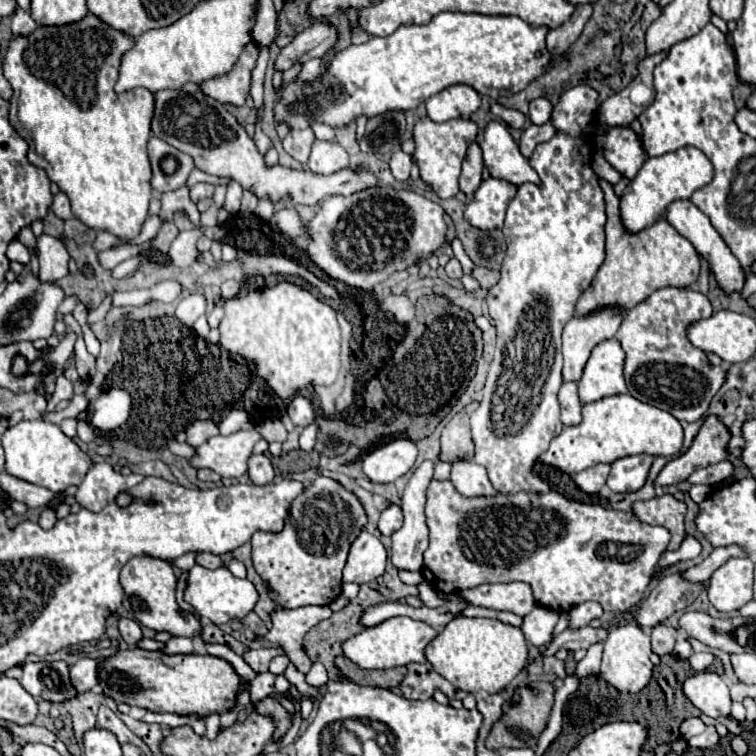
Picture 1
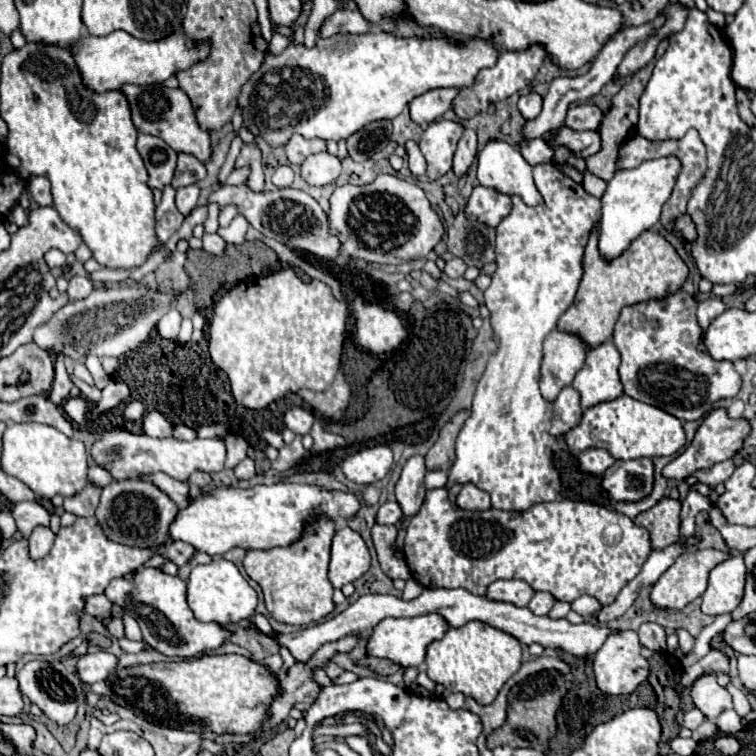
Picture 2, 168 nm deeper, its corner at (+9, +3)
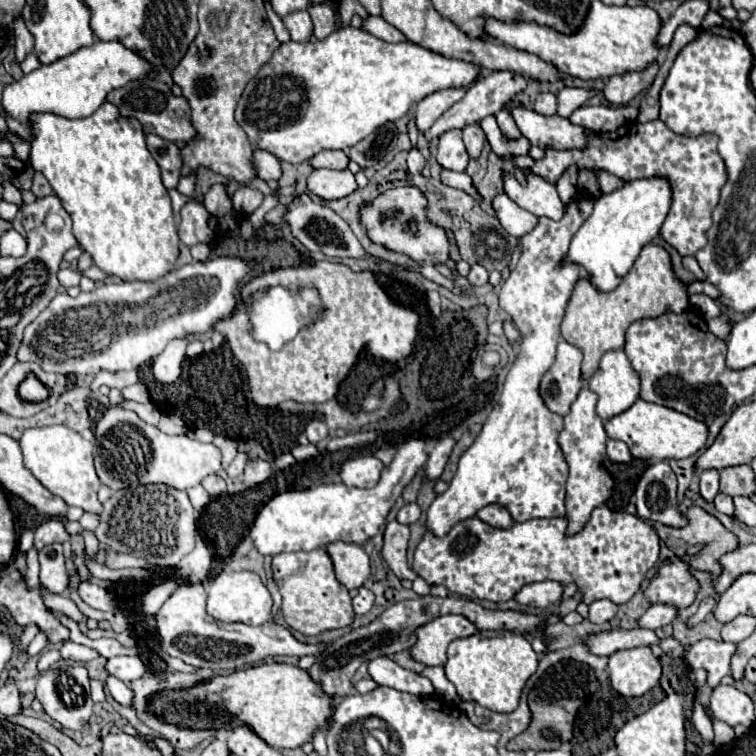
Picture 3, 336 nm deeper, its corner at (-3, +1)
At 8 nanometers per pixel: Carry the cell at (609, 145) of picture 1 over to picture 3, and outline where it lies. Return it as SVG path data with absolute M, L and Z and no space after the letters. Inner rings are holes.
M508 101L504 107L510 111L518 129L532 145L538 145L542 149L546 145L554 145L556 149L568 149L568 147L584 147L584 143L588 141L584 139L584 127L572 125L568 123L568 119L560 115L546 117L526 109L518 101Z

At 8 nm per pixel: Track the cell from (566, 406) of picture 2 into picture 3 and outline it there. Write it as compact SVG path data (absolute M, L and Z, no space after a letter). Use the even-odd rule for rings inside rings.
M582 387L582 391L578 393L578 399L572 403L570 413L564 417L564 429L558 439L562 453L570 465L570 475L566 481L566 519L568 519L566 535L568 537L580 533L588 523L590 513L596 507L604 505L614 491L614 479L604 467L608 437L606 437L602 419L594 411L596 401L598 401L598 395L588 387Z

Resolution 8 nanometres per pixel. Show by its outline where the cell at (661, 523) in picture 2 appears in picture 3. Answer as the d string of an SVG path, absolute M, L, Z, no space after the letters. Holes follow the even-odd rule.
M694 505L694 507L690 507L686 513L688 513L688 519L690 519L688 527L684 527L684 529L672 529L672 527L658 525L658 537L672 549L672 553L676 553L676 555L680 555L680 557L684 557L684 553L686 553L686 549L688 549L690 545L704 543L706 549L704 549L698 557L688 557L688 561L692 563L694 569L706 571L706 573L710 573L710 575L714 575L714 577L720 575L720 573L722 573L720 557L722 557L724 553L734 551L734 549L738 547L738 537L736 537L732 531L728 531L714 515L706 513L702 507L696 507L696 505Z

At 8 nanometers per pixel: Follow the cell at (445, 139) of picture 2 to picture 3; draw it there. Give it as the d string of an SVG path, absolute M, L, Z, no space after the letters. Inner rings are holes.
M458 129L448 131L448 133L444 133L440 137L436 159L444 169L466 171L470 157L468 157L468 151L466 151L466 147L462 143L462 131L458 131Z

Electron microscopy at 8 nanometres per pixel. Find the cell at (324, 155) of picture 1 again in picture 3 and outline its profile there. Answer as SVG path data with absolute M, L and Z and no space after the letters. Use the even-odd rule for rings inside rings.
M314 169L308 177L308 191L326 201L348 197L356 189L358 189L358 185L350 171Z

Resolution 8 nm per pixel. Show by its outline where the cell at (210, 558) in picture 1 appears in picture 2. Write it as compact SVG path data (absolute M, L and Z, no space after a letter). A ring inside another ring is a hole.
M126 479L126 481L112 481L102 489L100 505L96 509L96 519L100 521L104 533L112 537L112 541L120 541L126 545L136 547L154 547L160 555L166 555L172 563L178 567L192 561L196 555L196 549L188 543L176 541L170 545L164 545L168 525L174 521L176 515L176 503L164 495L156 485L140 479Z

